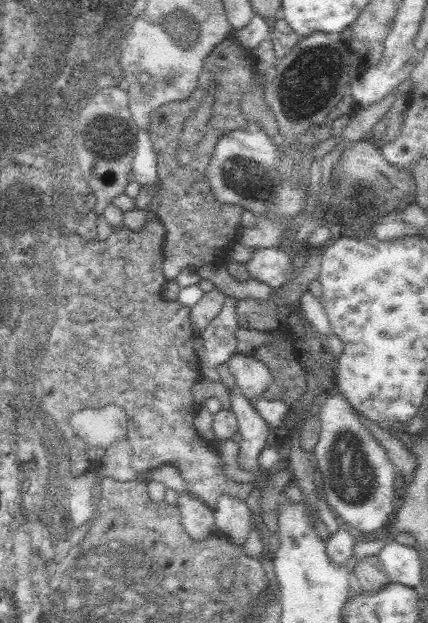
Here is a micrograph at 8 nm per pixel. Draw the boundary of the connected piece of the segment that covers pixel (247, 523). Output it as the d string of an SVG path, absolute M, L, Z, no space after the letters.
M223 494L217 499L214 517L217 530L226 534L235 546L244 550L245 539L253 528L253 516L246 501Z

